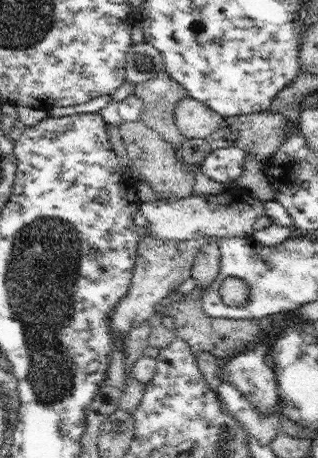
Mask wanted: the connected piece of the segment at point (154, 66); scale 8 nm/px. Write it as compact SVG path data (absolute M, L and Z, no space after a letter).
M147 41L132 44L126 54L126 81L140 83L164 70L161 53Z

